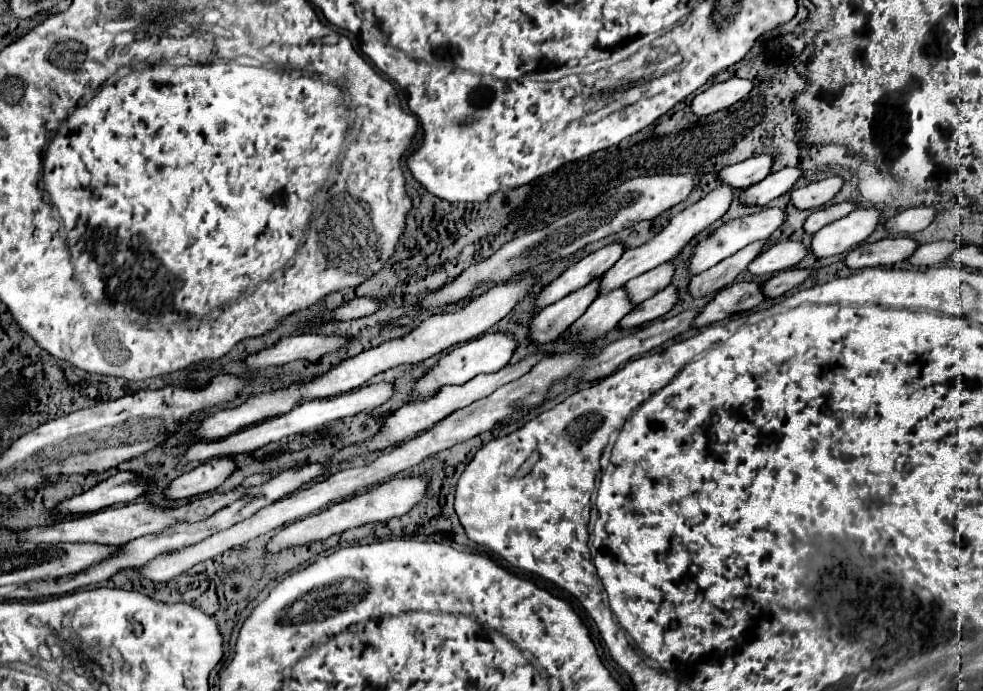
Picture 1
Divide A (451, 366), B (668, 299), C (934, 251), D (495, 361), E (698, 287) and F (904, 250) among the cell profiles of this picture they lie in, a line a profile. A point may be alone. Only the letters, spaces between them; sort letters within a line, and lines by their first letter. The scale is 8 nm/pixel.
A D
B
C
E
F

